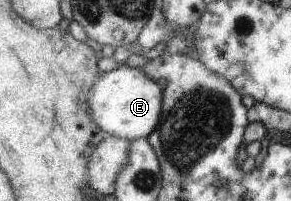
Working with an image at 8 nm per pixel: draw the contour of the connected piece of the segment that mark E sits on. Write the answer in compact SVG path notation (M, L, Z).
M122 65L118 69L103 72L92 88L90 105L92 120L108 135L136 140L154 133L163 114L164 89L157 80L149 78L143 70Z

